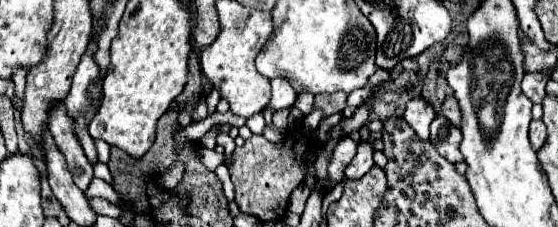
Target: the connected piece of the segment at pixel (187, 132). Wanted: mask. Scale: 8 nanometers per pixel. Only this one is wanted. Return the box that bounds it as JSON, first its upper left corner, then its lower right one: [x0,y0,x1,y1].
[174,111,242,149]

